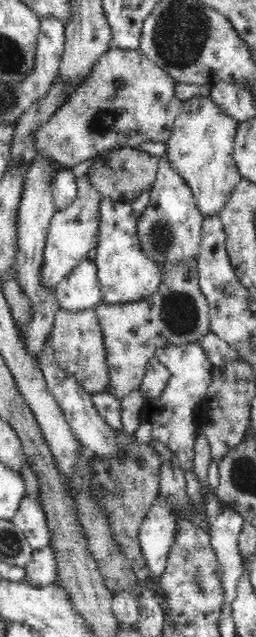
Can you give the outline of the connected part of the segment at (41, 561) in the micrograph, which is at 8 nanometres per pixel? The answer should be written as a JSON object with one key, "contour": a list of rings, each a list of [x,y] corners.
{"contour":[[[48,545],[32,554],[25,567],[25,581],[34,587],[47,587],[57,578],[56,550]]]}

